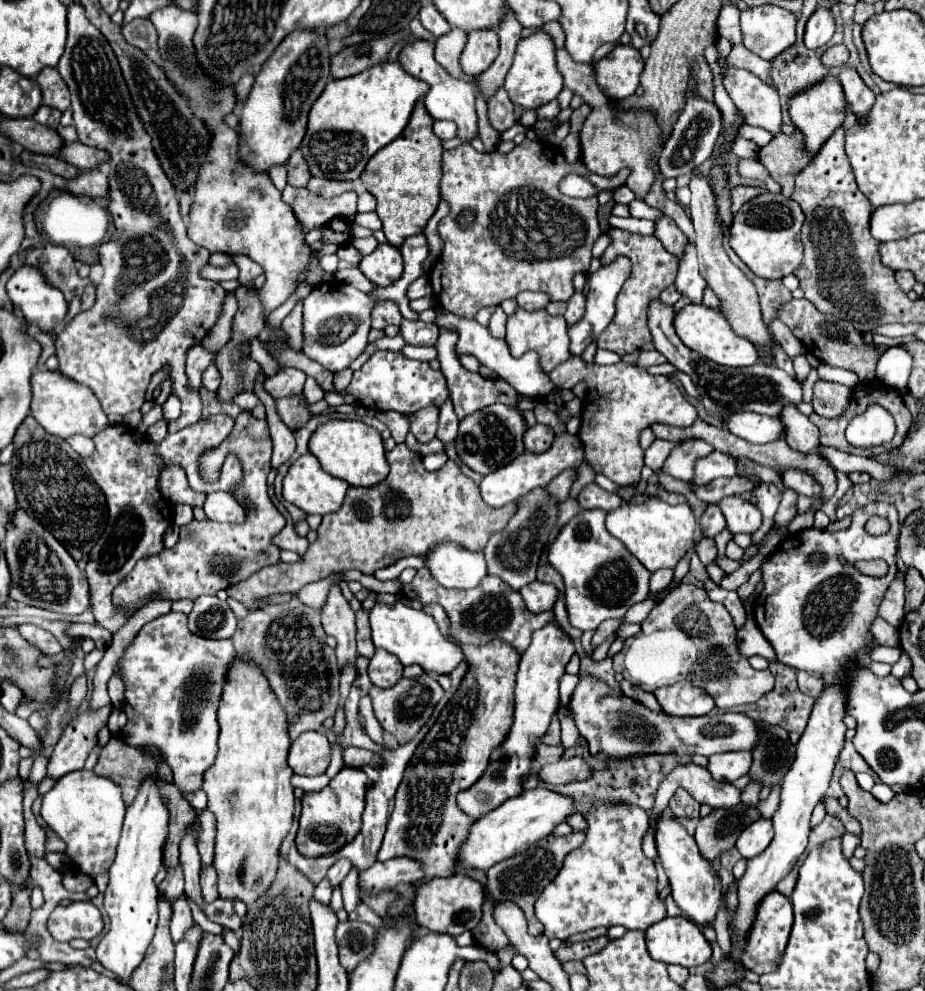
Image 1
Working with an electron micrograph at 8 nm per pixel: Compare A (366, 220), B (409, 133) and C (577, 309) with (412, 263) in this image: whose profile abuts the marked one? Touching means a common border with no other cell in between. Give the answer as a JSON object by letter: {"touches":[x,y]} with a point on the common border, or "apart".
{"A":"apart","B":{"touches":[411,236]},"C":"apart"}

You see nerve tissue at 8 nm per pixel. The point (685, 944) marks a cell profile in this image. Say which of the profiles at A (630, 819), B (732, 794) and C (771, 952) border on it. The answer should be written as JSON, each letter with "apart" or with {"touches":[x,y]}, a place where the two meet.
{"A":{"touches":[655,923]},"B":"apart","C":"apart"}

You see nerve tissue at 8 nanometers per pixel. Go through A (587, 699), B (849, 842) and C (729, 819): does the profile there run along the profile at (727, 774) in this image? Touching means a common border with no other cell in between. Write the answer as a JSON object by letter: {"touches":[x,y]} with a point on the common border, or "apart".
{"A":{"touches":[730,751]},"B":"apart","C":"apart"}

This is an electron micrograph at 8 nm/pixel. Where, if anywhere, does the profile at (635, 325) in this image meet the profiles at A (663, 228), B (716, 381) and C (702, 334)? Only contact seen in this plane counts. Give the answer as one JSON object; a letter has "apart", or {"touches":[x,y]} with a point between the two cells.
{"A":{"touches":[664,248]},"B":{"touches":[647,318]},"C":"apart"}

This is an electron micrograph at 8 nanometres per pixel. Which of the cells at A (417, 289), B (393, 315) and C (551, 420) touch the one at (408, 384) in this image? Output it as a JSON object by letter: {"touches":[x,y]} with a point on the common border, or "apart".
{"A":"apart","B":"apart","C":"apart"}

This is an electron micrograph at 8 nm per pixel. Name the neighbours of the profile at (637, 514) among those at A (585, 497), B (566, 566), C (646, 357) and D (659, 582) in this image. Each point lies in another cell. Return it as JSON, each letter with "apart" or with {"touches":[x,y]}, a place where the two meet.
{"A":{"touches":[615,507]},"B":{"touches":[624,545]},"C":"apart","D":{"touches":[662,568]}}

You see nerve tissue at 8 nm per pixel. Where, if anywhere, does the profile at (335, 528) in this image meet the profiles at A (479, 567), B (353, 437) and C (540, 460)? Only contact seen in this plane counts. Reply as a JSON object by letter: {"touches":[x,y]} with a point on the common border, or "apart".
{"A":{"touches":[457,544]},"B":{"touches":[380,480]},"C":{"touches":[491,505]}}

